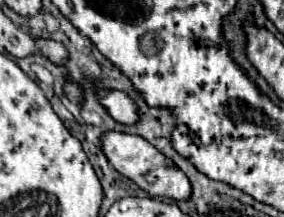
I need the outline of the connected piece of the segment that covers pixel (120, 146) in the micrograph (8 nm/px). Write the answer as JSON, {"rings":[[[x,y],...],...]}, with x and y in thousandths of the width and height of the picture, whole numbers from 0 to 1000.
{"rings":[[[373,604],[352,631],[352,687],[366,696],[380,751],[423,806],[472,834],[521,899],[535,899],[535,908],[599,908],[599,917],[662,917],[669,908],[662,816],[599,733],[585,733],[549,677],[535,677],[514,641],[500,641],[486,622]]]}

